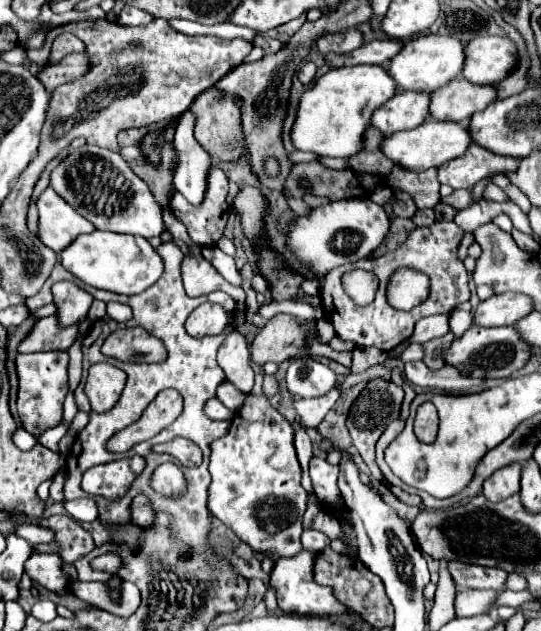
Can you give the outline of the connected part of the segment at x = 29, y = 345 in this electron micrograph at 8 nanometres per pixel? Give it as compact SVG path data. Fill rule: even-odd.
M57 317L39 319L33 331L19 345L19 353L37 353L37 351L67 351L79 337L79 323L73 327L57 327Z

